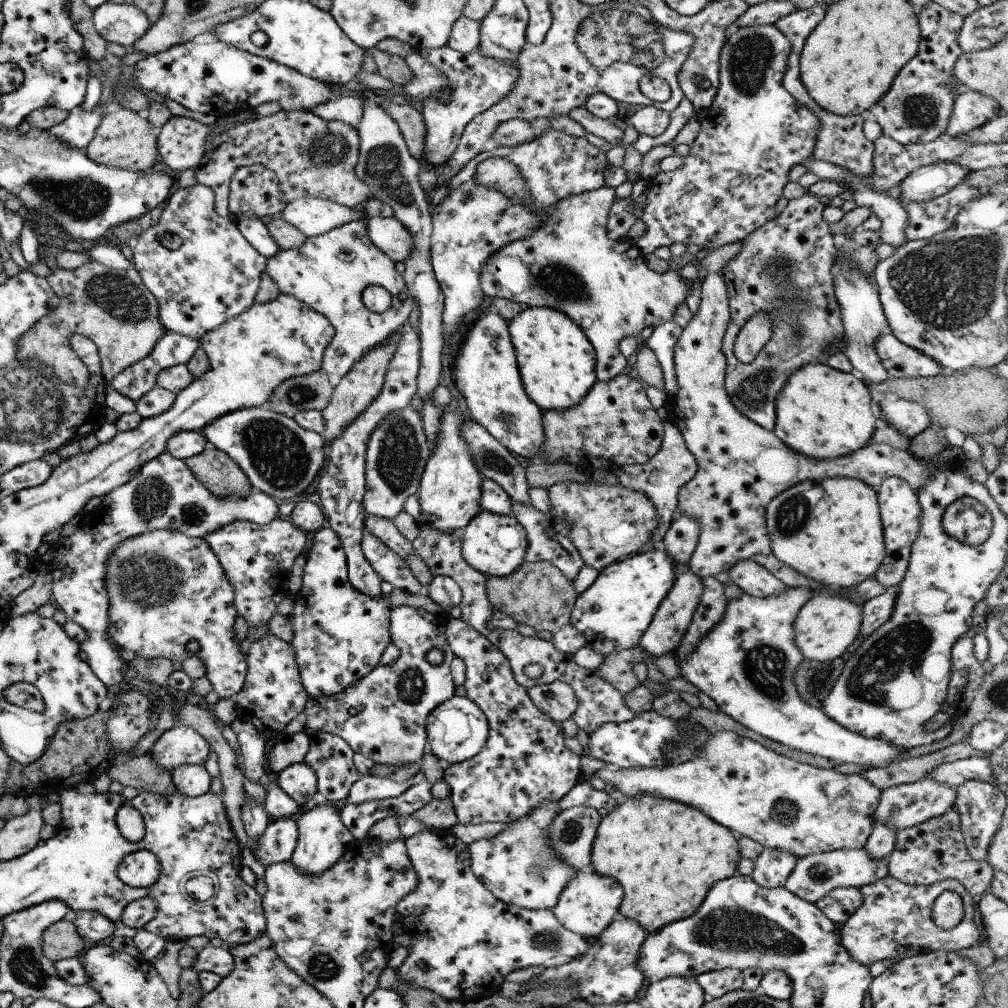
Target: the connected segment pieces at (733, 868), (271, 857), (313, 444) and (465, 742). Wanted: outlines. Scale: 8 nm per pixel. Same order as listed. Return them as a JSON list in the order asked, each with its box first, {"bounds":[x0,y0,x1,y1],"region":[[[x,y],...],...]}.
[{"bounds":[590,794,743,934],"region":[[[638,794],[636,798],[619,801],[602,818],[590,858],[590,863],[598,874],[610,876],[620,882],[624,892],[619,910],[622,916],[636,920],[647,934],[652,934],[671,922],[692,916],[716,882],[738,874],[738,863],[743,857],[738,836],[729,828],[713,821],[707,814],[676,800]]]},{"bounds":[253,818,299,866],"region":[[[295,818],[273,819],[258,838],[253,854],[262,866],[291,860],[298,842],[299,830]]]},{"bounds":[201,406,328,503],"region":[[[262,406],[234,410],[214,422],[208,422],[201,430],[207,442],[224,451],[240,470],[246,474],[250,484],[272,496],[279,503],[300,499],[324,467],[328,453],[328,442],[321,434],[302,428],[292,417],[277,410],[266,410]]]},{"bounds":[425,695,489,765],"region":[[[454,695],[428,714],[425,729],[428,739],[427,750],[440,760],[454,765],[474,758],[484,748],[489,735],[489,722],[476,702],[466,696]]]}]

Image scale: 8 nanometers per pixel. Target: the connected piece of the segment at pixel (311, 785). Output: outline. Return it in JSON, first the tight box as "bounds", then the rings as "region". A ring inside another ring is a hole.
{"bounds":[277,761,318,808],"region":[[[305,761],[288,766],[277,776],[278,786],[304,808],[318,799],[316,773]]]}

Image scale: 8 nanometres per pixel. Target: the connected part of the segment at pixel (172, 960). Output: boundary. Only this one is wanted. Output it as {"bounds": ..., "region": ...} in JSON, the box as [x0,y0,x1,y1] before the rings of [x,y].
{"bounds":[154,940,184,999],"region":[[[184,940],[165,941],[165,947],[162,954],[154,962],[155,969],[166,983],[172,998],[178,999],[180,996],[179,976],[182,968],[179,959],[179,950],[184,948]]]}

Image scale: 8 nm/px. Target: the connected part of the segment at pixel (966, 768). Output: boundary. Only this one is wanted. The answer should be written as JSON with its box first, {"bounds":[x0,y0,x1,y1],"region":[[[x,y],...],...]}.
{"bounds":[928,755,1006,791],"region":[[[983,755],[976,758],[958,759],[954,762],[944,762],[944,764],[936,766],[932,772],[928,772],[928,778],[936,780],[940,784],[948,784],[952,788],[958,788],[962,782],[974,779],[988,782],[1002,791],[1006,786],[996,785],[990,759]]]}

